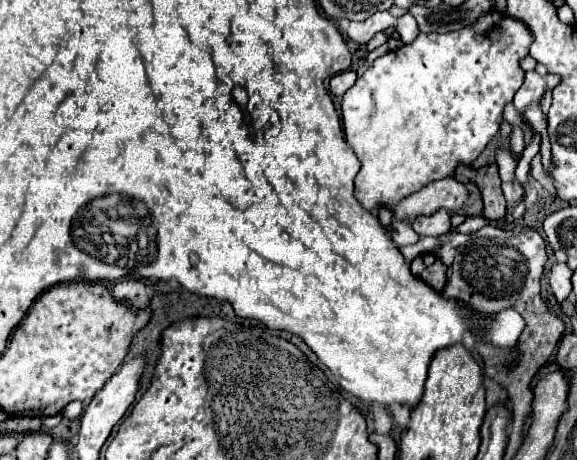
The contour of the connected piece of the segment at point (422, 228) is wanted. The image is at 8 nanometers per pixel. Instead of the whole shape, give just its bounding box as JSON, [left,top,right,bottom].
[413,209,451,237]

